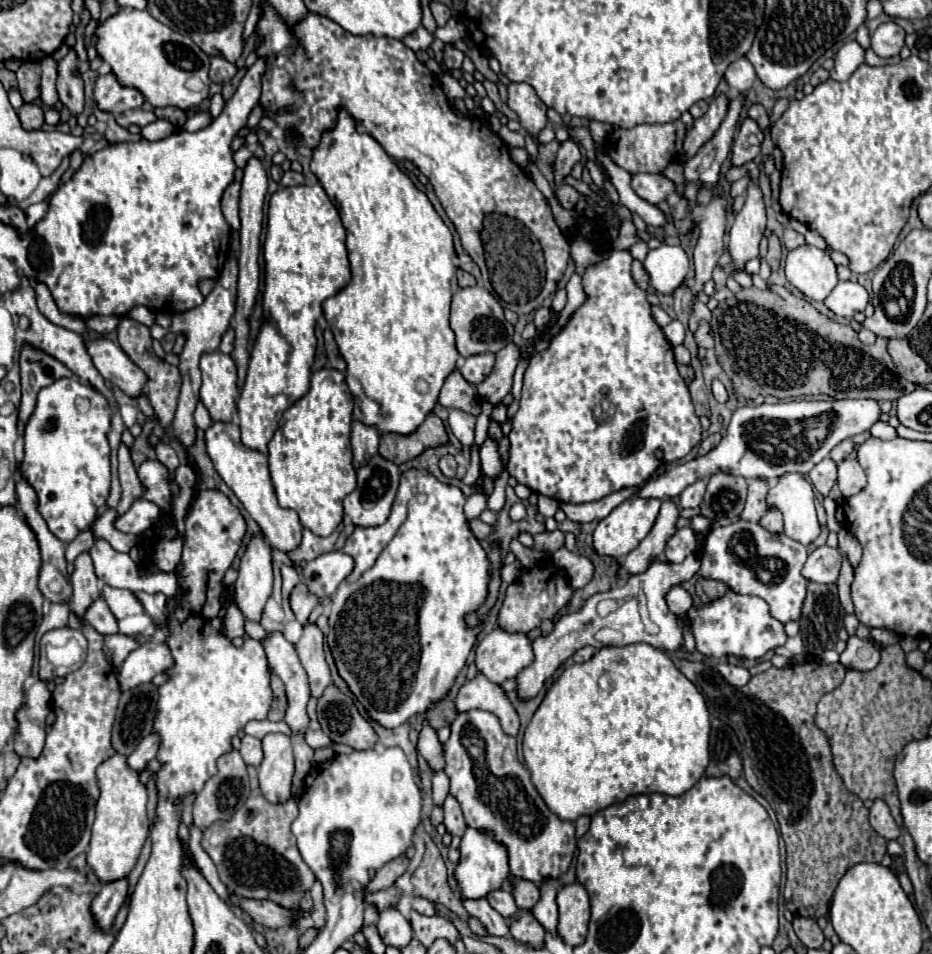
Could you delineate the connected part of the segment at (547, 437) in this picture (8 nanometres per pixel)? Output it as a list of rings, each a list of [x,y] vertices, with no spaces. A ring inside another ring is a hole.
[[[613,251],[609,259],[603,263],[589,267],[583,275],[583,287],[587,293],[587,301],[569,317],[567,325],[551,339],[549,347],[541,353],[535,353],[529,369],[525,371],[523,377],[523,391],[521,391],[521,401],[519,401],[519,411],[513,417],[513,425],[509,431],[509,441],[511,441],[511,457],[509,457],[509,473],[521,483],[527,485],[531,491],[553,497],[563,503],[587,503],[587,501],[597,501],[603,499],[609,493],[619,491],[621,487],[631,487],[631,485],[641,485],[645,483],[655,469],[659,467],[661,461],[665,463],[675,463],[683,459],[699,441],[701,441],[701,423],[699,417],[693,411],[689,387],[683,381],[683,377],[677,371],[677,363],[673,357],[673,345],[665,339],[663,329],[655,323],[651,315],[651,303],[647,301],[647,291],[637,287],[633,275],[631,275],[631,263],[633,257],[629,251]]]

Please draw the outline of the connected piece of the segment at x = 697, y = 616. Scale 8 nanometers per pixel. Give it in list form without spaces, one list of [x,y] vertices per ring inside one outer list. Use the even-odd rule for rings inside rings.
[[[727,591],[725,597],[707,603],[703,607],[693,607],[687,613],[687,621],[691,625],[693,637],[697,641],[697,651],[707,657],[735,655],[747,659],[761,659],[769,649],[783,645],[787,635],[783,631],[783,623],[775,621],[769,613],[769,605],[761,597],[753,595],[737,595]]]

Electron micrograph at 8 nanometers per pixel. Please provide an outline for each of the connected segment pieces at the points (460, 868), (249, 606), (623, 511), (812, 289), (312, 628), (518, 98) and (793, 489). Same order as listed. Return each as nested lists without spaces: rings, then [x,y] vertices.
[[[467,829],[461,837],[461,859],[455,869],[455,877],[459,883],[459,891],[463,899],[479,899],[487,897],[489,891],[499,889],[507,877],[509,877],[509,861],[507,861],[507,849],[503,843],[497,843],[491,833],[485,833],[481,829]]]
[[[253,535],[239,563],[235,581],[235,599],[239,609],[251,621],[259,621],[263,607],[271,595],[271,545],[261,535]]]
[[[637,495],[623,501],[621,505],[617,505],[605,519],[599,521],[597,529],[593,531],[595,551],[599,555],[609,555],[609,557],[615,557],[615,559],[621,559],[623,555],[631,553],[651,531],[651,527],[657,519],[659,507],[661,507],[659,499],[643,499],[643,497],[637,497]]]
[[[801,245],[787,253],[785,275],[793,287],[813,301],[823,301],[839,281],[831,257],[811,245]]]
[[[305,623],[303,625],[303,635],[297,643],[297,653],[301,659],[301,665],[305,667],[309,675],[309,685],[311,685],[311,695],[321,697],[323,689],[331,685],[331,673],[325,661],[325,649],[323,649],[323,633],[315,623]]]
[[[509,83],[507,93],[509,93],[507,105],[519,115],[523,129],[537,135],[547,123],[547,105],[543,105],[535,89],[527,83]]]
[[[783,473],[783,477],[771,485],[767,505],[783,513],[787,537],[803,545],[811,545],[819,537],[821,527],[815,513],[813,485],[803,475]]]

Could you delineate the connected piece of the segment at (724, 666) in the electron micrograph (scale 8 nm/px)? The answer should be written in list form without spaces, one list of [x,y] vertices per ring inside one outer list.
[[[719,663],[717,665],[717,671],[735,687],[743,687],[747,681],[749,681],[749,671],[747,667],[741,667],[741,665],[729,665],[729,663]]]

